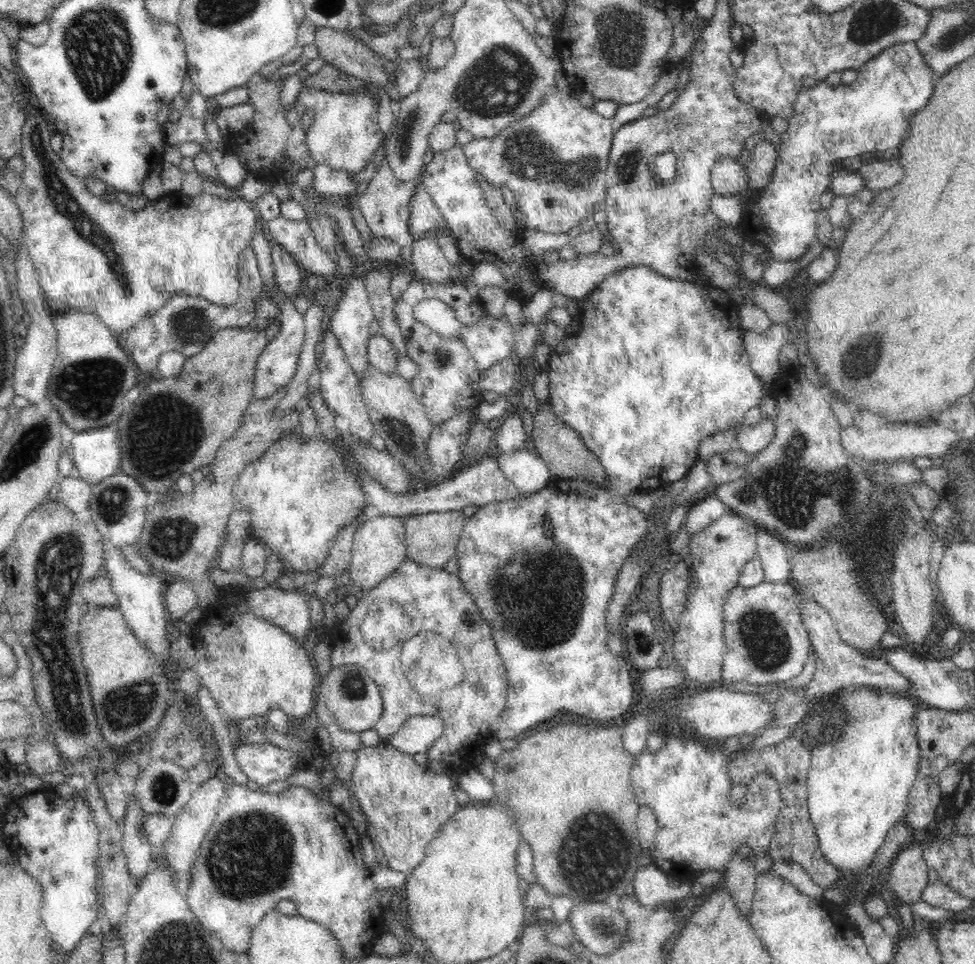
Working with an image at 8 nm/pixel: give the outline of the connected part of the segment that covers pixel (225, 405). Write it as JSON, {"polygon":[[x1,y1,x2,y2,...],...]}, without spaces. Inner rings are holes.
{"polygon":[[276,319,261,331,254,324,239,329,219,330,198,354,187,357,178,376,152,379,135,400,134,406,118,422,119,440,122,442,121,468,124,474,134,476,145,492,148,490,153,496,163,497,174,490,174,484,180,476,192,475,203,466,210,466,220,446,240,429,244,412,252,400,256,360,270,340,276,338,280,328,281,322]]}

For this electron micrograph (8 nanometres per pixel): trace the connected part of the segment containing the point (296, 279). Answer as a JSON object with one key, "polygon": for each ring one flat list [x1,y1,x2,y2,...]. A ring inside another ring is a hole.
{"polygon":[[274,242,272,244,271,259,273,266,273,278,276,281,276,287,288,297,294,300,302,283,300,271,301,268,290,252,286,252,281,244]]}

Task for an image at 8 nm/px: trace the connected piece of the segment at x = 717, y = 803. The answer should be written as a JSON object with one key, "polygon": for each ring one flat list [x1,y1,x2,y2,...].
{"polygon":[[678,731,665,736,663,746,656,752,644,750,633,758,631,785,637,803,654,811,659,828,653,840,650,861,654,861,665,873,678,876,680,881,693,880,705,871,724,871,742,844,747,844,752,849,751,854,757,857,766,854,770,846,781,804,779,782,765,772,746,780,747,800,741,807,736,807,729,794,732,786,729,782,730,757,720,745,706,748,701,740,685,739]]}

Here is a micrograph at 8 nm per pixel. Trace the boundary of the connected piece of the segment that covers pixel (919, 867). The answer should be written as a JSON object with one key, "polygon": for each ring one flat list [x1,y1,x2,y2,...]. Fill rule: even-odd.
{"polygon":[[908,846,894,858,890,870,888,886,903,902,913,904,920,900,921,894,928,884,928,870,923,855,923,846]]}

